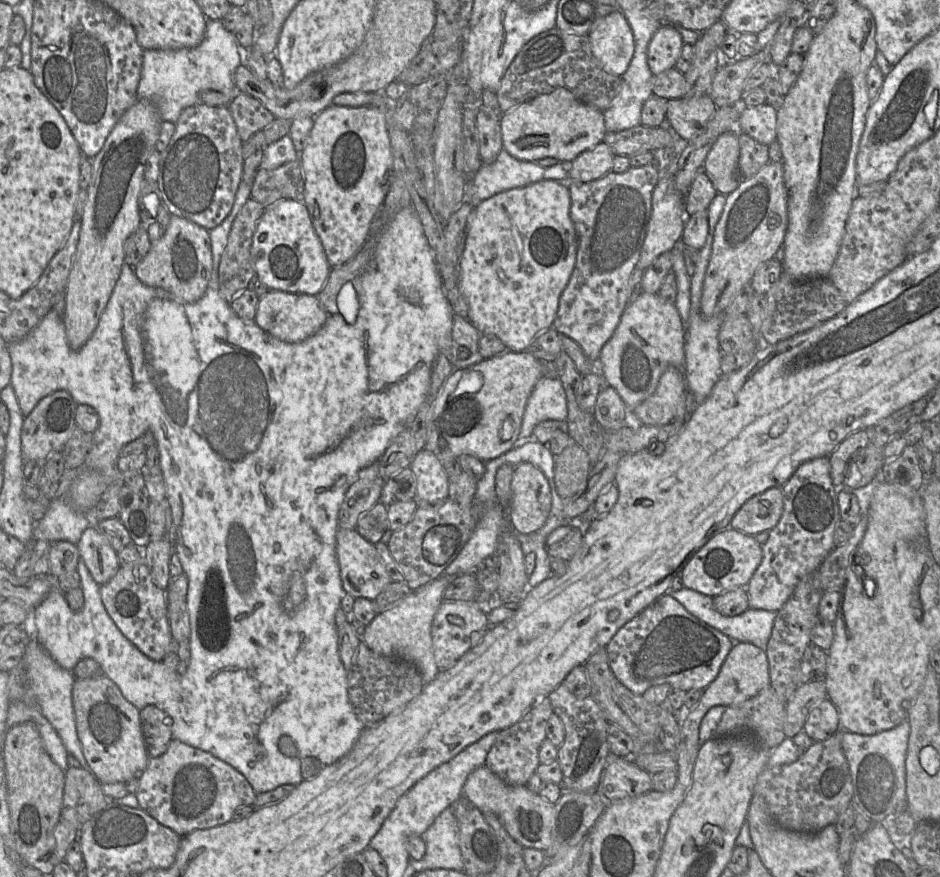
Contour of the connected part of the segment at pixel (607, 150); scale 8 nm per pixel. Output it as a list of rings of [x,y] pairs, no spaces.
[[[601,141],[571,161],[569,179],[590,182],[604,176],[612,170],[614,156],[611,148]]]

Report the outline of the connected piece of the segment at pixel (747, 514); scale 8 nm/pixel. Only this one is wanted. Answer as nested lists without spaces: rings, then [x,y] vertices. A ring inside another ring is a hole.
[[[772,487],[745,502],[730,522],[732,529],[755,536],[773,529],[781,519],[784,495],[781,487]]]

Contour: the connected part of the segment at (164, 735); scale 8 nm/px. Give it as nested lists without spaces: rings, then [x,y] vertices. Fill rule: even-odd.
[[[147,705],[139,713],[148,755],[158,757],[167,750],[173,739],[172,720],[166,712],[155,705]]]

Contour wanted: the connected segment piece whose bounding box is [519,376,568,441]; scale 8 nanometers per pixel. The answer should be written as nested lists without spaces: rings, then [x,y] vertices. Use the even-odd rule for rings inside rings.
[[[542,376],[528,399],[523,415],[519,440],[533,438],[537,424],[544,420],[566,422],[568,404],[566,393],[557,377]]]

